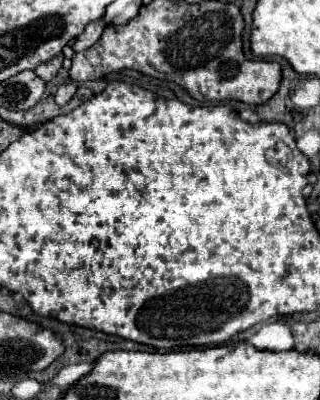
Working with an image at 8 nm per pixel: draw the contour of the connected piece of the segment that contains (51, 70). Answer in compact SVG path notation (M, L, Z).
M55 55L53 59L41 63L41 65L35 69L35 75L41 77L43 81L51 81L51 79L57 75L57 71L61 69L61 63L63 63L63 55Z

